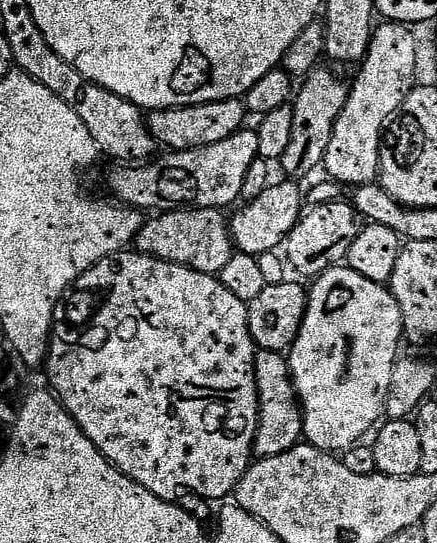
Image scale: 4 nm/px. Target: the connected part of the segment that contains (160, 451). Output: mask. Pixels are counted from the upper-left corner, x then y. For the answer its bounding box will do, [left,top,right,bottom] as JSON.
[55,252,259,503]

